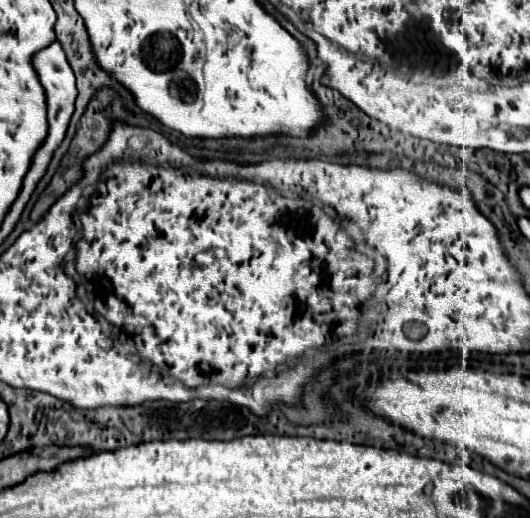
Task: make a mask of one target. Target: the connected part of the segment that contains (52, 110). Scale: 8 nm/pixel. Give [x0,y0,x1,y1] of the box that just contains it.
[34,42,78,136]

